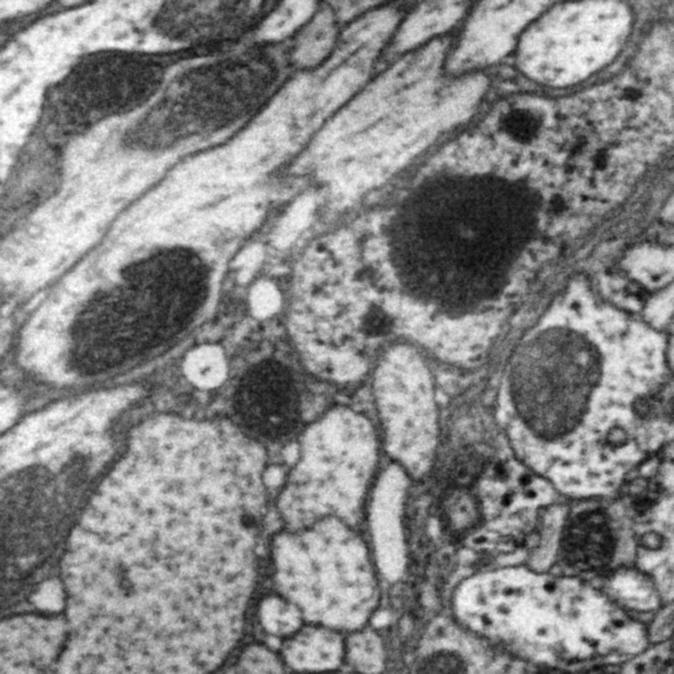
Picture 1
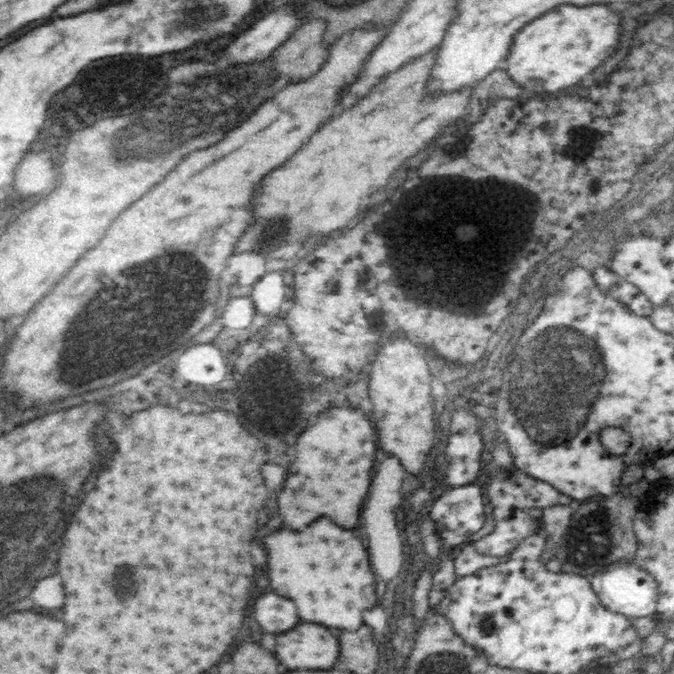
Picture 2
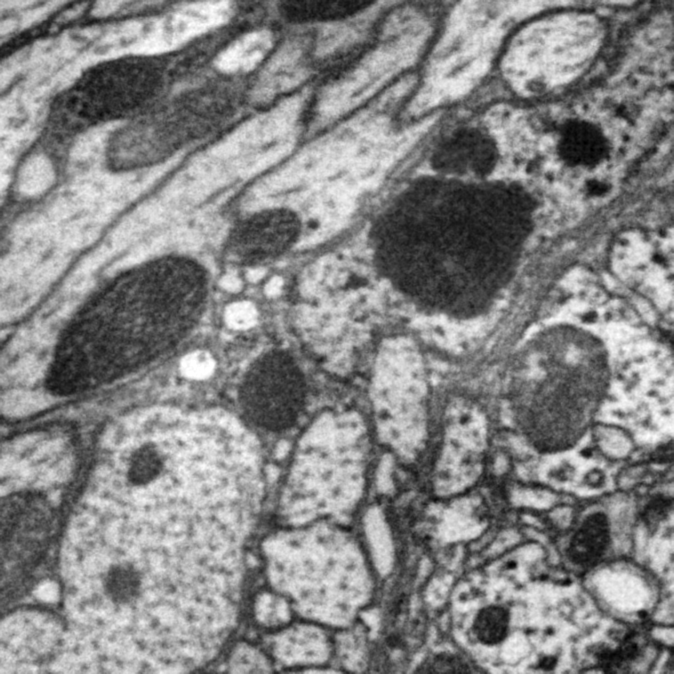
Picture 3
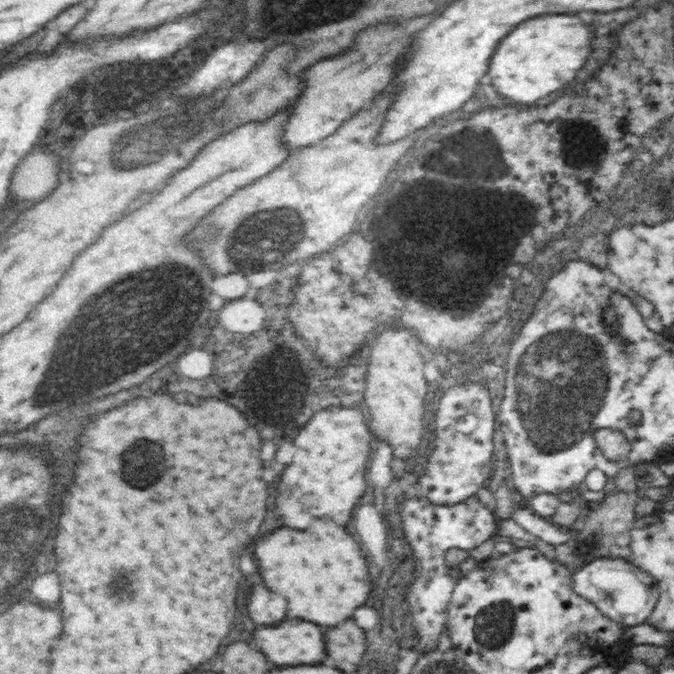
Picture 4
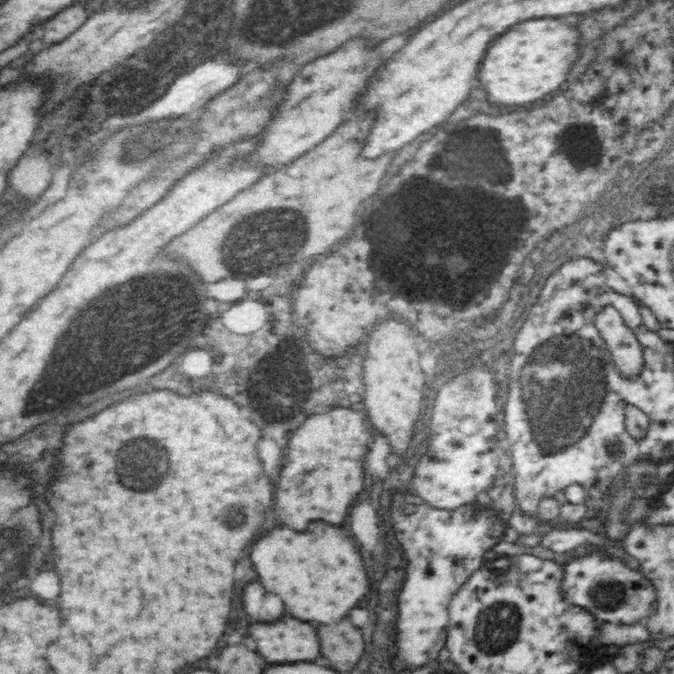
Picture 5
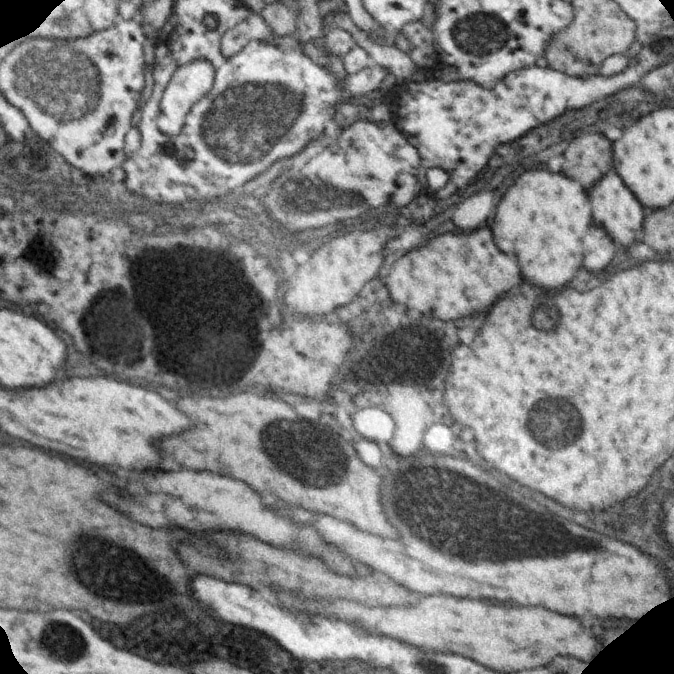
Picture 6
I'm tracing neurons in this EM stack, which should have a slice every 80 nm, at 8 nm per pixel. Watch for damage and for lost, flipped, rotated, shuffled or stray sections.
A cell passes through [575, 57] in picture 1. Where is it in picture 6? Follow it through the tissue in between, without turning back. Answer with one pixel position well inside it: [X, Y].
[8, 347]

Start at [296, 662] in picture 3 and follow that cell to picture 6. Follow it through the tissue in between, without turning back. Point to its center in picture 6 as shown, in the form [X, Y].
[616, 209]

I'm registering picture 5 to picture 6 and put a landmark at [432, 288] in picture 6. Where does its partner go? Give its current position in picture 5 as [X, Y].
[322, 443]

